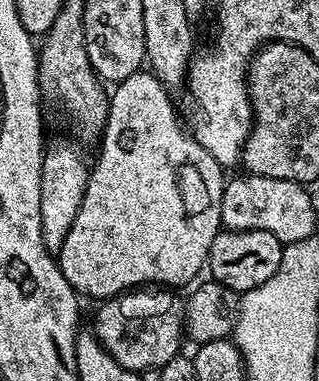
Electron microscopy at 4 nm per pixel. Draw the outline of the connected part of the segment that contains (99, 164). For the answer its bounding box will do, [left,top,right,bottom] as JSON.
[59,69,227,301]

